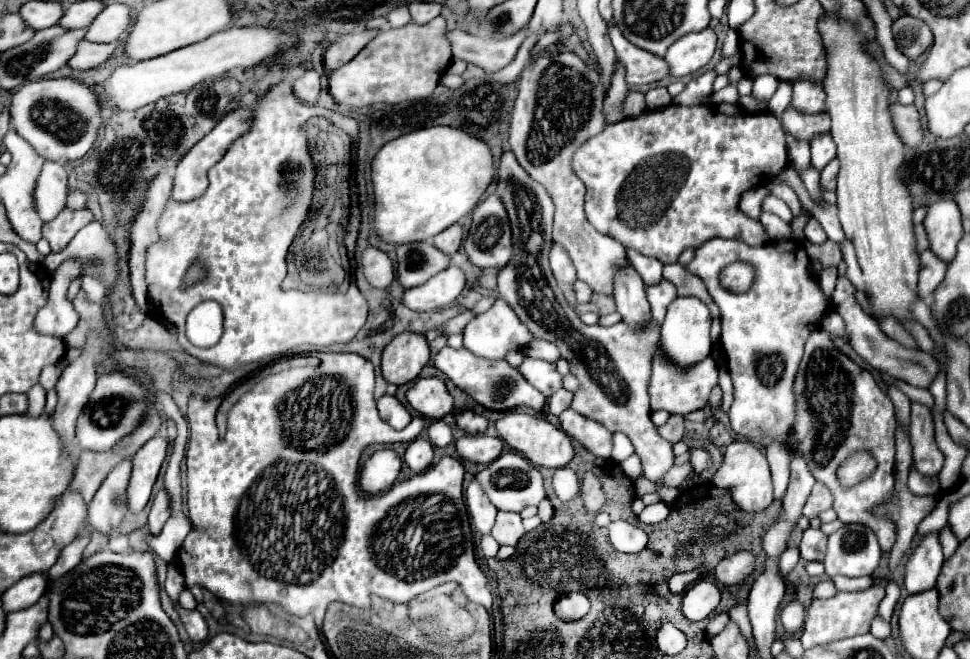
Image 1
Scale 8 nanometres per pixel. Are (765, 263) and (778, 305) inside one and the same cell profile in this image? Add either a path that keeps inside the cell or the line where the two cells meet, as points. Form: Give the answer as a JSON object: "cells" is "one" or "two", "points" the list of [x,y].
{"cells":"one","points":[[773,284]]}

